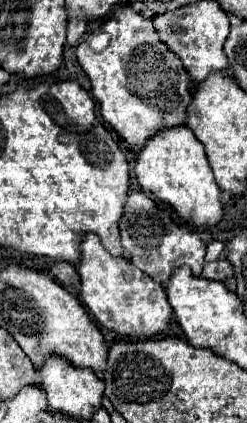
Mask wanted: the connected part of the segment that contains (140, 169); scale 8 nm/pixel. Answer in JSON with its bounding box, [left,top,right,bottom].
[134,126,220,228]

